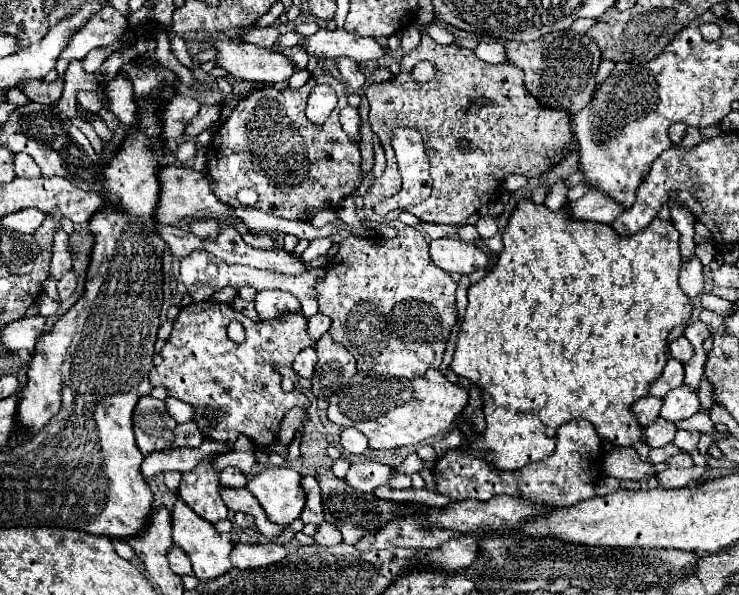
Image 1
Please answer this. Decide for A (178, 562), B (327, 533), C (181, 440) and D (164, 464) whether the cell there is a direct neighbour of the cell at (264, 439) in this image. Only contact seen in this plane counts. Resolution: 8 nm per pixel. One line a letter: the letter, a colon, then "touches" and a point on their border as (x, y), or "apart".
A: apart
B: apart
C: touches (198, 428)
D: touches (218, 441)

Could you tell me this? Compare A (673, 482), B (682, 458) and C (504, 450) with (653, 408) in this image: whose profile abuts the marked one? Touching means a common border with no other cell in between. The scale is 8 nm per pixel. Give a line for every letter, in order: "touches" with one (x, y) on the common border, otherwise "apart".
A: apart
B: apart
C: touches (634, 412)

